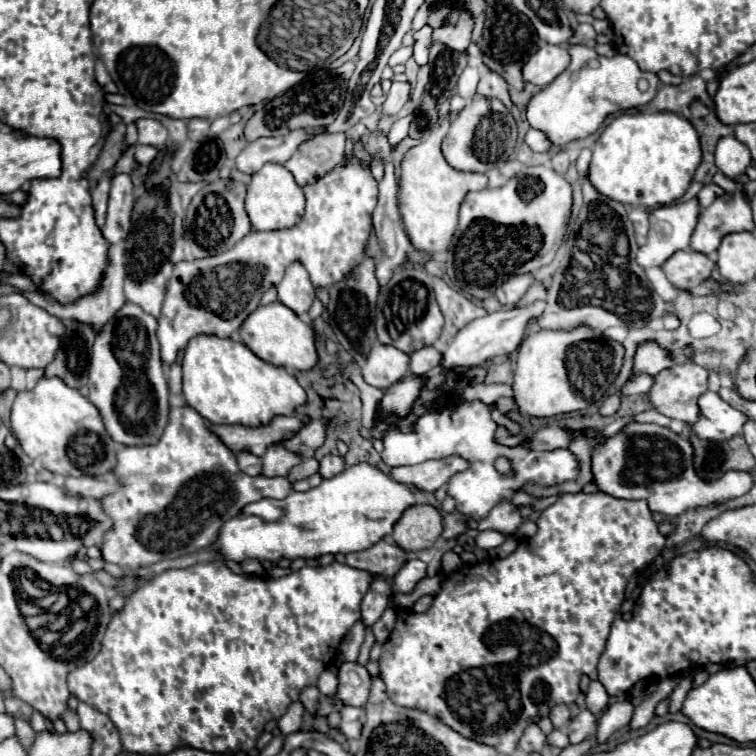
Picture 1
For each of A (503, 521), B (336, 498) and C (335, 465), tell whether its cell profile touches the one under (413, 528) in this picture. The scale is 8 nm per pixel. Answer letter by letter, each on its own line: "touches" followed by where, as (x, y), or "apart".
A: apart
B: touches (399, 518)
C: apart

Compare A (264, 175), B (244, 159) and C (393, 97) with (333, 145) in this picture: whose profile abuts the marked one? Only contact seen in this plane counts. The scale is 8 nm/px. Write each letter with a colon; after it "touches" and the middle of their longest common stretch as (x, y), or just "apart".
A: touches (292, 175)
B: touches (297, 148)
C: apart

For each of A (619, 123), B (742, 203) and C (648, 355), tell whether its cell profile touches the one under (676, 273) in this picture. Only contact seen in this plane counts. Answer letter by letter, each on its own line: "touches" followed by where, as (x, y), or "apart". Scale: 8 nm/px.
A: apart
B: touches (702, 252)
C: apart

